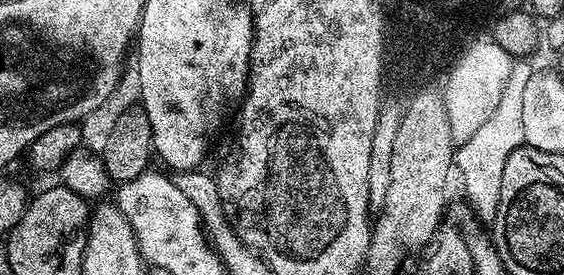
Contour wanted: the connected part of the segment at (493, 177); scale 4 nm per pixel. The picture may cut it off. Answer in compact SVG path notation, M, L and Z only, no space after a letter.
M521 60L514 65L491 118L475 136L455 150L455 166L461 175L464 195L467 194L469 206L477 213L478 220L485 224L493 223L499 212L499 188L503 188L503 168L507 165L507 158L515 148L526 145L522 121L523 88L531 79L534 67L525 62L528 61Z

